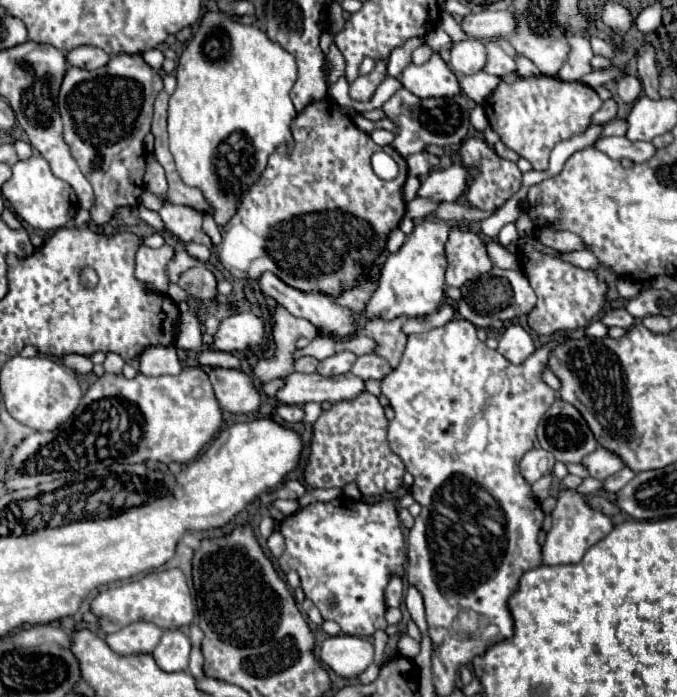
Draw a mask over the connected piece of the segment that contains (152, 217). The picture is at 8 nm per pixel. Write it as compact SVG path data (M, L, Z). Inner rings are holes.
M138 206L138 218L142 218L146 224L150 224L154 230L158 230L158 232L162 232L164 230L164 222L160 220L160 216L156 214L156 212L152 212L152 210L140 210L140 206Z

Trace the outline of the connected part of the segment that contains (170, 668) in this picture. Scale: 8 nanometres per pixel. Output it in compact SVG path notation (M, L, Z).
M172 628L164 630L160 644L152 652L156 664L166 672L180 672L188 670L188 658L190 658L190 638L186 632Z

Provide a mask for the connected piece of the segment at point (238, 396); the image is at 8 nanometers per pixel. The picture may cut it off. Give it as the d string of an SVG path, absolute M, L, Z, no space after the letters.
M212 368L208 372L208 378L214 386L216 400L224 412L248 414L258 410L260 392L254 388L252 378L242 370Z

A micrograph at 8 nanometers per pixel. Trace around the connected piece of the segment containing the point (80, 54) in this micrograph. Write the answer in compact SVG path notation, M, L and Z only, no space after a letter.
M80 46L80 48L74 48L66 54L66 62L70 66L86 68L86 70L102 68L104 64L108 64L108 60L110 60L110 56L104 50L92 48L92 46Z

